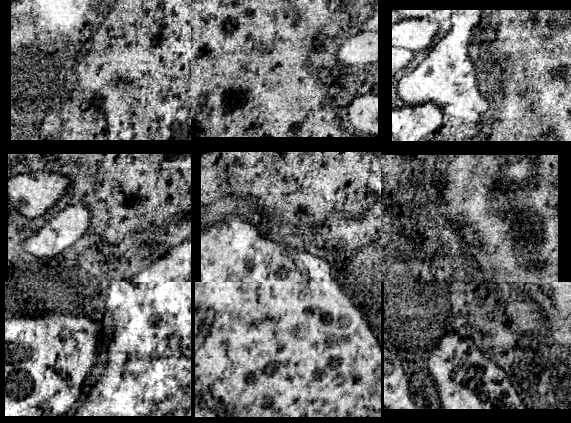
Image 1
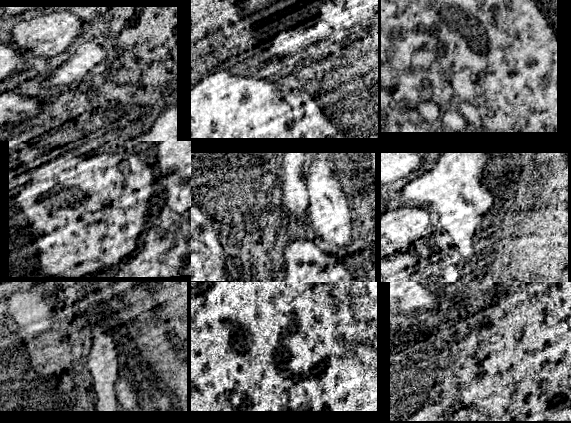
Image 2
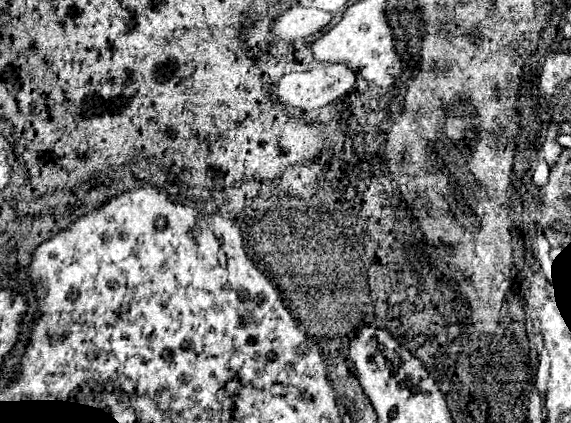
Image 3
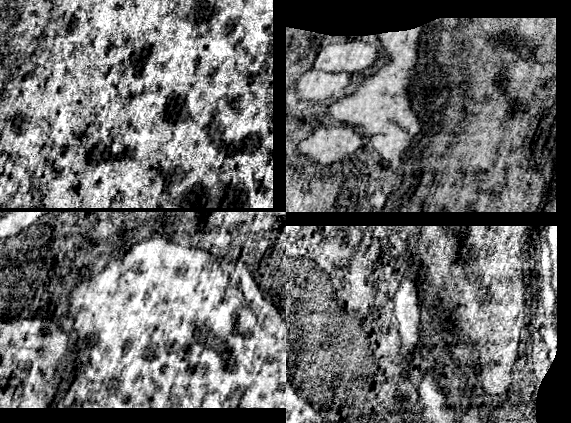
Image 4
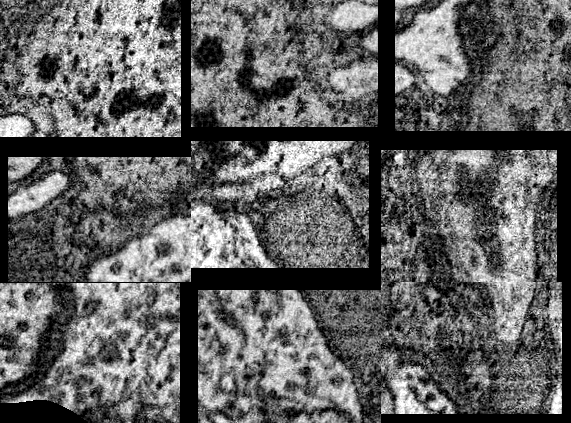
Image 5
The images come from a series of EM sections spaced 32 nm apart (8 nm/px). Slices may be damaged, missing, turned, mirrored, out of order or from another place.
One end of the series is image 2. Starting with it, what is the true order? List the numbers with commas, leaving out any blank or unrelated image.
2, 4, 5, 3, 1

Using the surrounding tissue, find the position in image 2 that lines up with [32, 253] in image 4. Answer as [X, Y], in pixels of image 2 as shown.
[84, 100]

